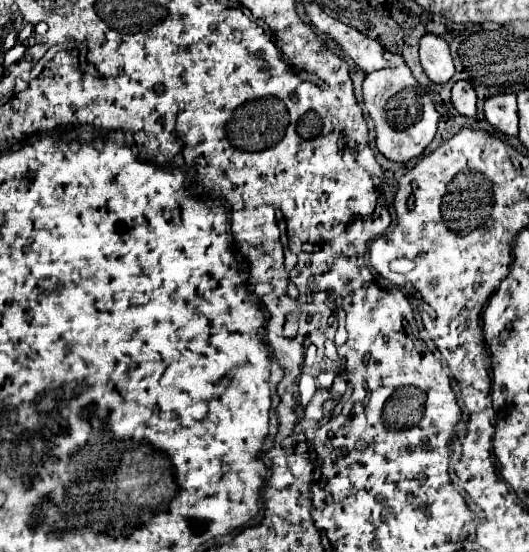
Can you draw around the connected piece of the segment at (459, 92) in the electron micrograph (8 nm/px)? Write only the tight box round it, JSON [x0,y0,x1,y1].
[451,81,477,117]

